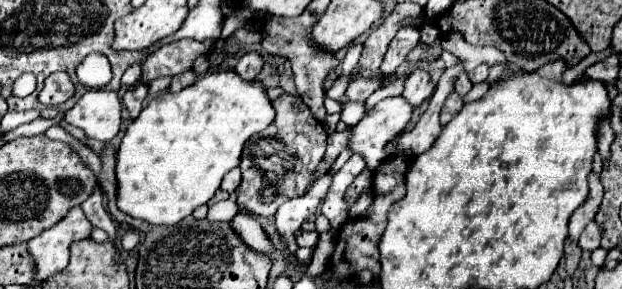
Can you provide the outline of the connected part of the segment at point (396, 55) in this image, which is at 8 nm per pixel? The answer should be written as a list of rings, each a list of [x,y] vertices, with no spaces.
[[[395,36],[393,42],[389,44],[389,50],[387,50],[385,60],[383,60],[379,70],[383,74],[393,74],[399,68],[399,62],[405,60],[407,50],[413,50],[419,44],[419,40],[421,38],[399,38],[399,36]]]

